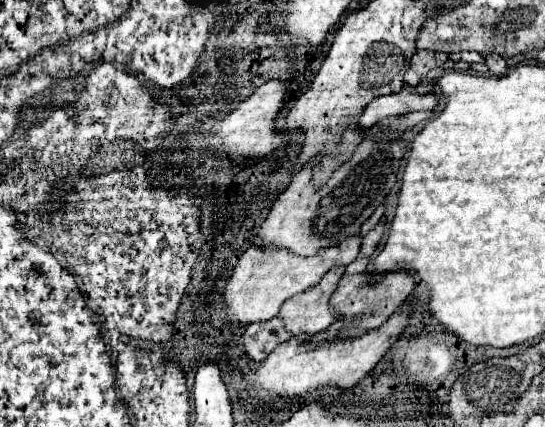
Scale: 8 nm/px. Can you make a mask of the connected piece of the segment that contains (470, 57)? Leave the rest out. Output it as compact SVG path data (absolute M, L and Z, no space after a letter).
M463 51L459 53L449 54L449 59L454 62L464 61L469 64L472 63L484 63L484 57L477 52Z

